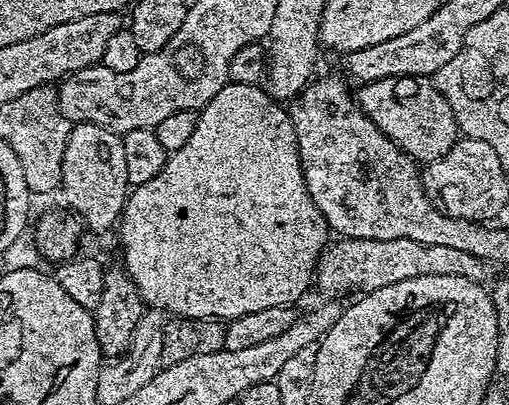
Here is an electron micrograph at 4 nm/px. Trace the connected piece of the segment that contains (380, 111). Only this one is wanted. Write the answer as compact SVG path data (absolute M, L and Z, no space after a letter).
M393 76L362 84L356 92L358 107L396 146L419 162L448 154L460 139L458 123L448 102L429 79L420 76Z

